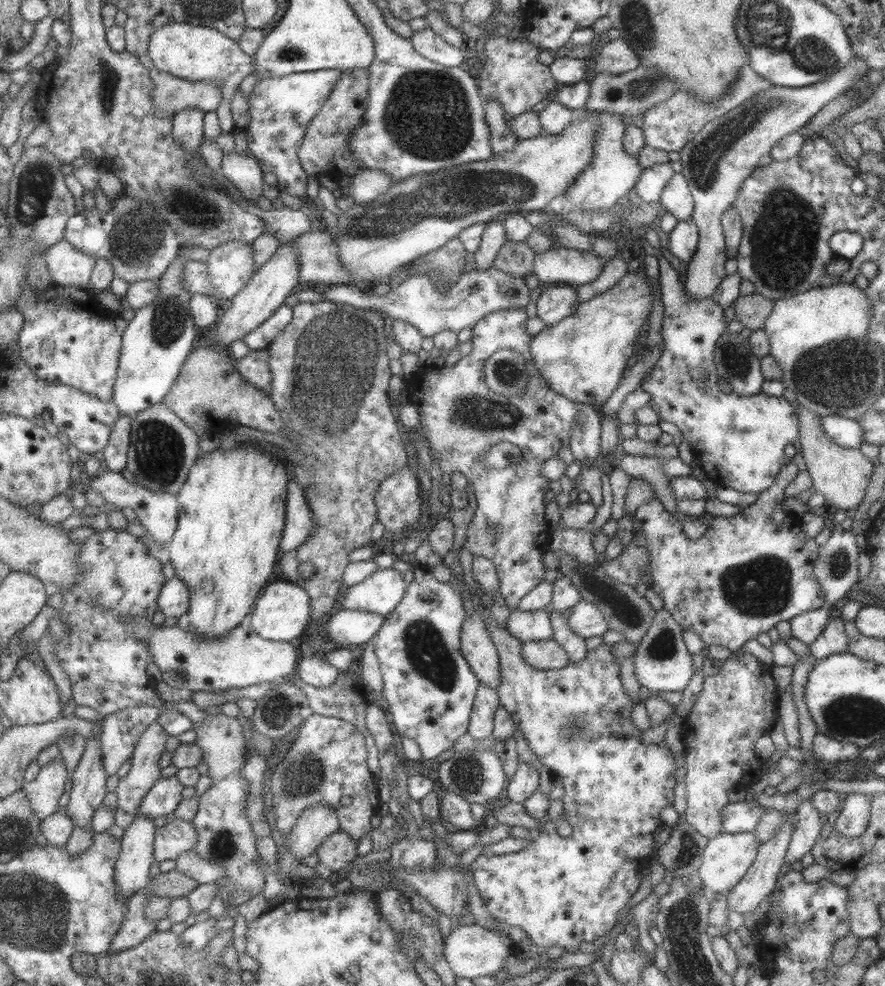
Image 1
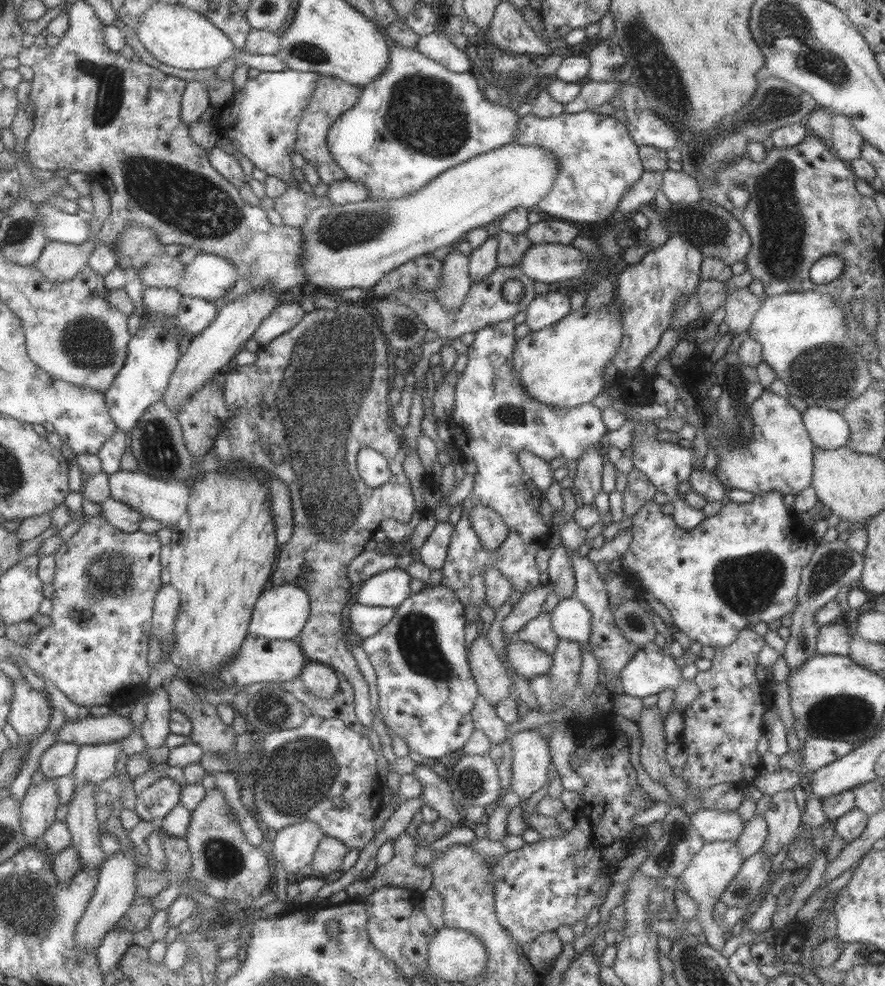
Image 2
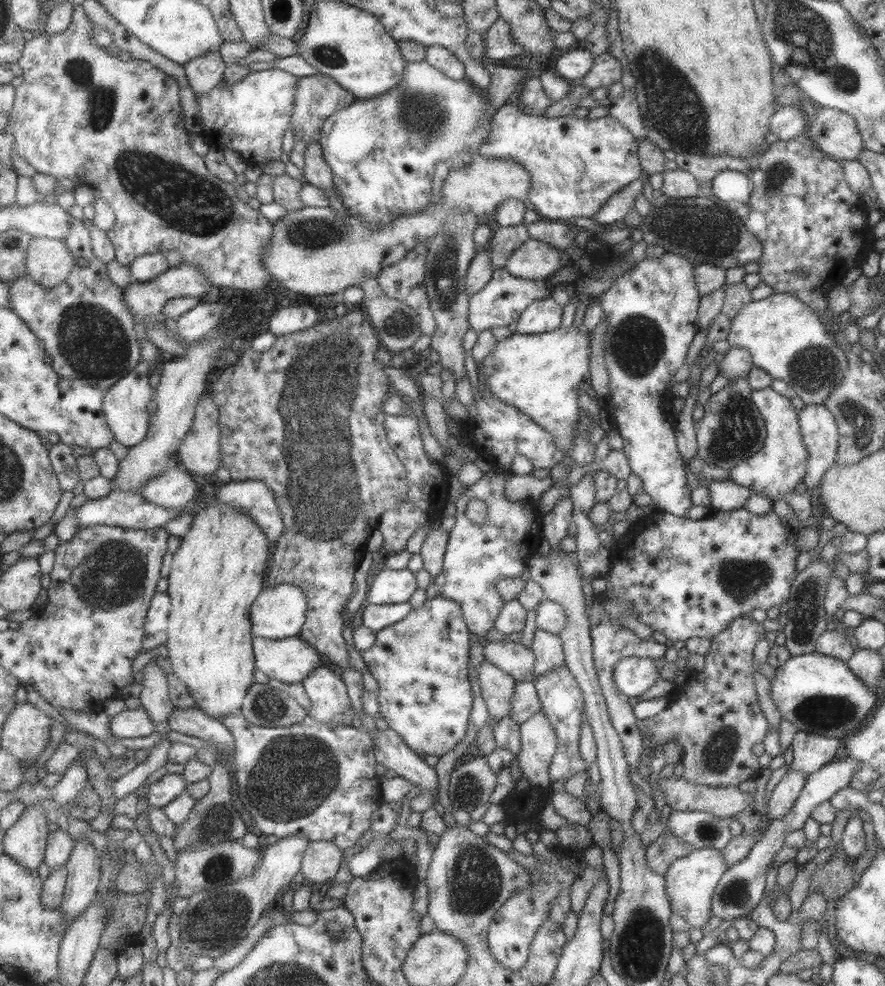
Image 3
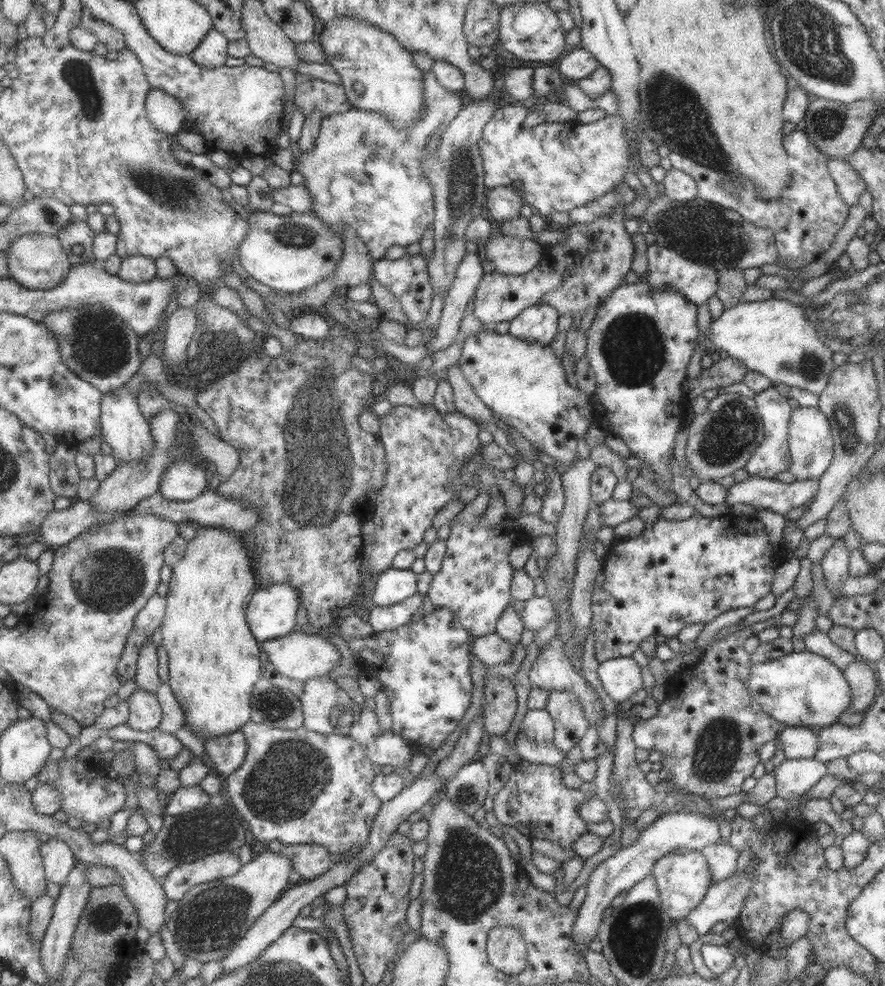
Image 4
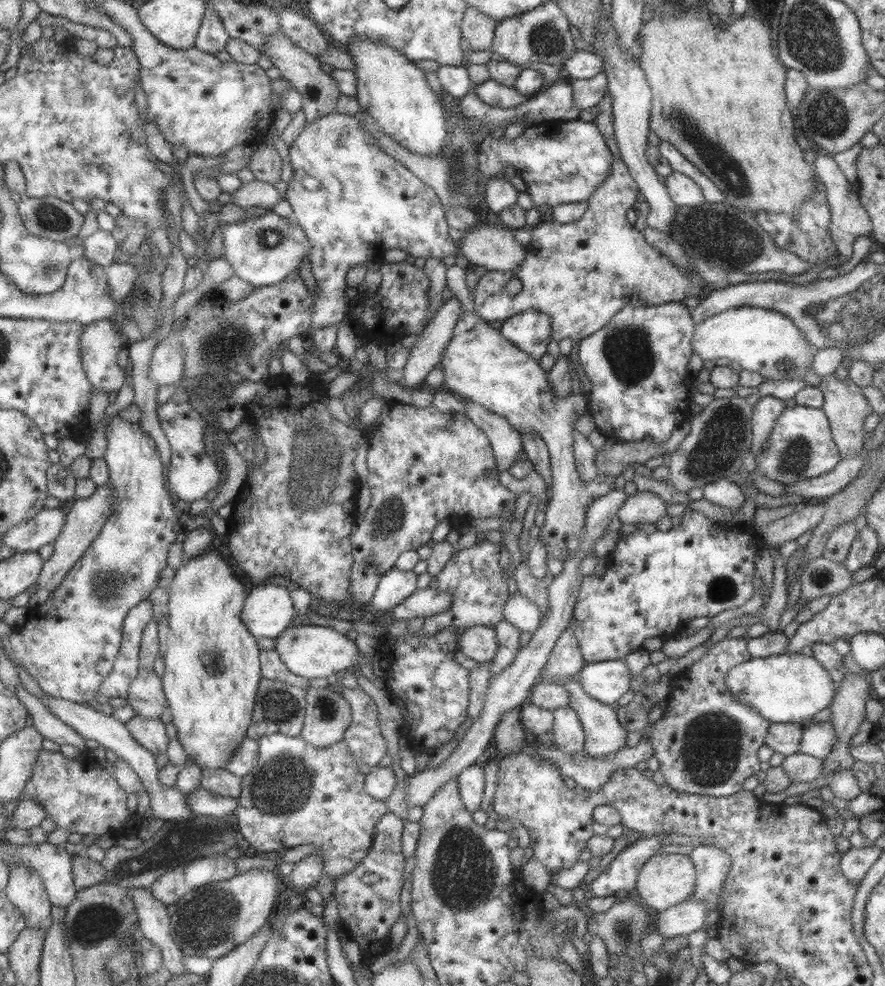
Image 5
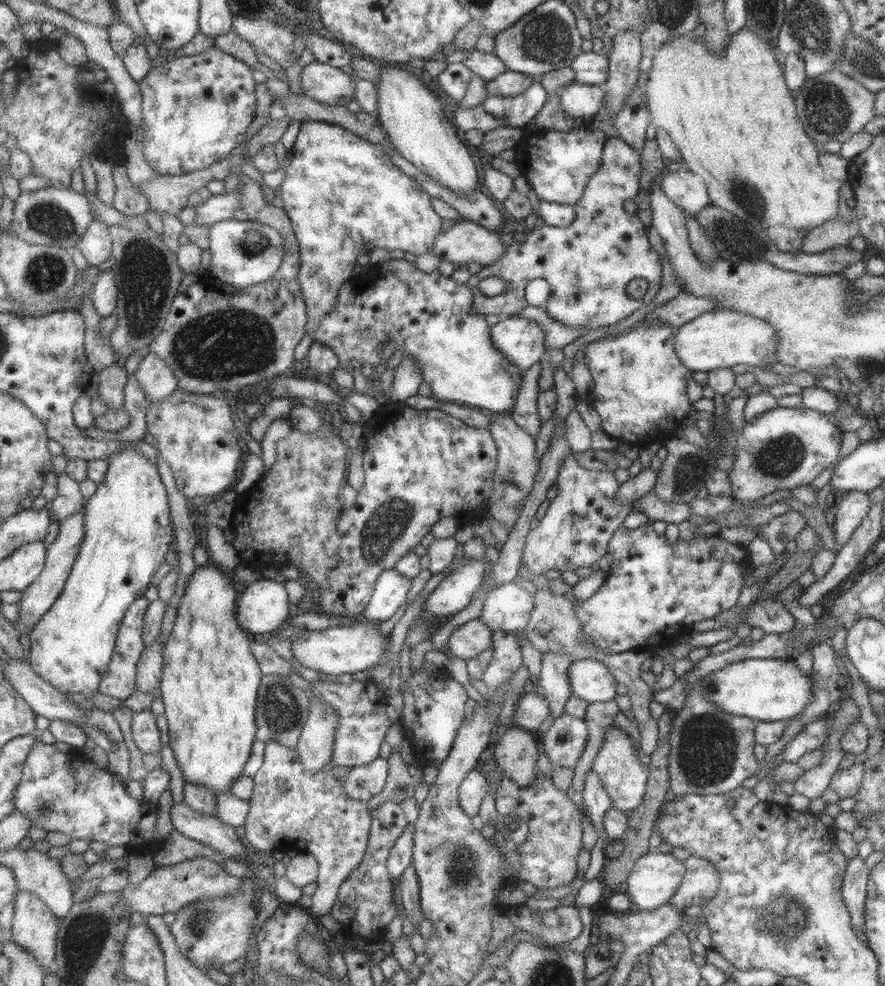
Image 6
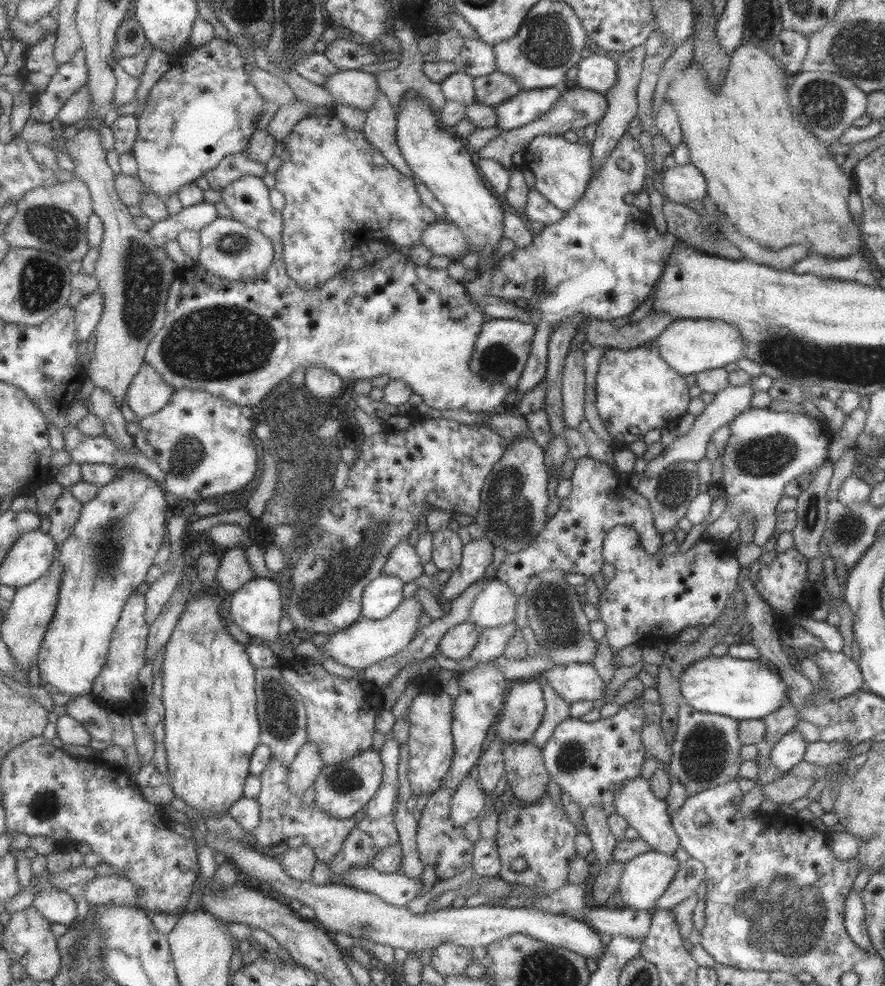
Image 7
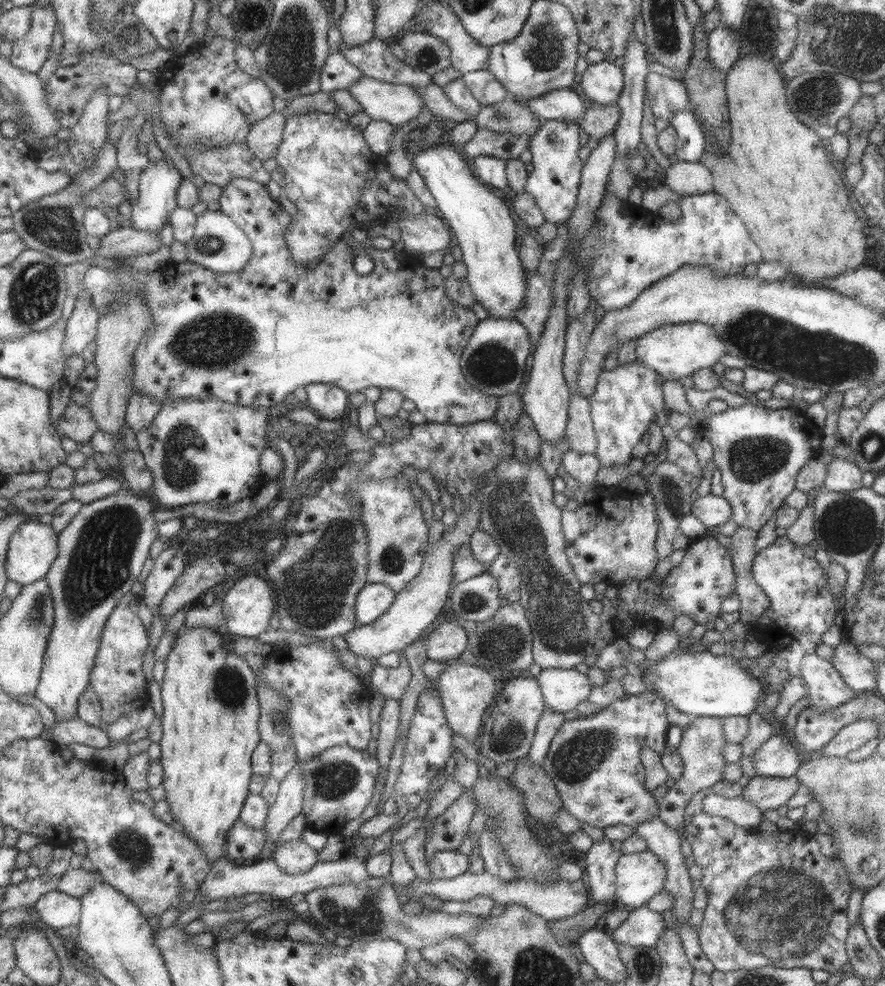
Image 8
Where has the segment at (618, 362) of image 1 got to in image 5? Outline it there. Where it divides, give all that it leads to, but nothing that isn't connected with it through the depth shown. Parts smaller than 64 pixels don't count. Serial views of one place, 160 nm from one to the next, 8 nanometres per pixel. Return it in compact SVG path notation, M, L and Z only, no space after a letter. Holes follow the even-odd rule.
M463 311L455 323L454 339L444 350L443 360L441 362L444 372L444 380L447 388L453 391L462 399L472 400L476 404L482 405L497 416L501 416L513 425L515 432L523 433L530 430L536 434L547 447L550 456L550 471L552 476L551 496L547 503L545 519L540 533L532 541L537 540L543 543L545 550L550 556L557 560L567 560L580 545L580 534L584 525L584 516L588 504L591 504L595 498L599 498L613 488L614 476L603 473L603 476L597 476L591 480L582 480L578 477L574 465L574 456L572 453L572 444L574 441L573 419L588 413L587 393L581 390L580 393L569 393L566 397L556 397L554 388L551 388L548 381L548 372L543 370L540 362L533 358L527 352L519 350L515 344L511 344L506 337L497 329L492 328L489 322L477 316L474 312L467 313Z

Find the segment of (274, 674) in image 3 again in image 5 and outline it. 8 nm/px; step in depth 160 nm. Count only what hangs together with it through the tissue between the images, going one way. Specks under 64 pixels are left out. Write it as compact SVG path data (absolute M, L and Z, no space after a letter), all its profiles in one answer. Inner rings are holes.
M302 625L289 628L283 635L275 640L275 650L281 655L283 663L291 672L307 679L327 679L342 670L354 668L359 662L359 648L347 634L341 634L333 628L317 625Z

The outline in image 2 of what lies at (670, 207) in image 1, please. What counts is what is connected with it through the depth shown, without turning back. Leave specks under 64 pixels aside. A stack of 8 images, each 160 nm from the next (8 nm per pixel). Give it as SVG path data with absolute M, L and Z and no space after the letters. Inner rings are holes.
M666 169L662 172L661 193L665 194L667 201L673 206L695 205L701 200L699 186L689 175Z

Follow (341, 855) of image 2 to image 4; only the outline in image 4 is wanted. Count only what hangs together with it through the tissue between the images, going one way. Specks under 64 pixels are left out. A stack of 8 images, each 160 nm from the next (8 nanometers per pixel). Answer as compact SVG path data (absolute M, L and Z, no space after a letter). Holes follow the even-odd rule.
M301 844L301 846L289 846L285 850L289 856L293 856L294 870L298 872L302 881L312 881L323 876L335 864L331 851L322 844Z

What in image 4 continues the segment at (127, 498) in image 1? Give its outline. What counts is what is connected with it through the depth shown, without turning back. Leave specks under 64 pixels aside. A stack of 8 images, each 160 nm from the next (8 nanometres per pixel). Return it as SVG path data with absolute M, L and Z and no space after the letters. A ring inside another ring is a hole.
M176 456L162 476L158 492L171 500L184 503L201 496L209 486L209 480L203 468L191 463L188 459L181 460L179 456Z

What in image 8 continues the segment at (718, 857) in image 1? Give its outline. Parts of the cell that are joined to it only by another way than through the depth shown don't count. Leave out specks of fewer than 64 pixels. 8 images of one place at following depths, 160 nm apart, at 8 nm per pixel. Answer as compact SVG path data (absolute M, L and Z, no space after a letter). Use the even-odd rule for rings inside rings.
M648 850L622 854L614 867L615 901L637 908L663 889L666 870Z

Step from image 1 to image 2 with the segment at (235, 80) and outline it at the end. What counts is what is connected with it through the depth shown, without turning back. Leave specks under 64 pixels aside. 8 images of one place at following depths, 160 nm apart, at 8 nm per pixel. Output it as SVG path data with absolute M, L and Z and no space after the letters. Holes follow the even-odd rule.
M154 2L150 10L142 16L135 34L139 36L140 42L150 54L163 64L173 67L187 70L218 69L226 60L234 58L241 66L245 64L248 68L256 68L263 72L279 72L290 69L286 62L276 54L249 54L244 49L240 49L217 24L213 24L200 12L195 12L180 4Z

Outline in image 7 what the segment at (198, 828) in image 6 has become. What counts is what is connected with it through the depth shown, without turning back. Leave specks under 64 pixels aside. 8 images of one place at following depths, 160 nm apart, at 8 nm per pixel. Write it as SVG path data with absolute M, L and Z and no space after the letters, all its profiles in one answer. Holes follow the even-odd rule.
M207 830L204 843L211 849L222 853L225 858L232 858L236 868L251 878L258 879L262 887L269 887L283 897L294 898L304 905L316 910L314 919L331 934L341 932L355 938L366 938L376 943L403 948L408 952L415 950L436 949L440 944L454 942L464 947L484 946L511 934L526 934L535 940L546 942L551 946L566 948L586 957L601 956L603 950L599 936L581 916L569 916L561 913L545 912L531 907L506 908L502 903L477 905L475 907L448 906L437 911L425 911L421 914L411 912L405 906L395 906L389 900L353 886L329 883L318 886L309 881L300 881L287 874L282 861L277 857L265 856L257 849L234 841L225 835Z

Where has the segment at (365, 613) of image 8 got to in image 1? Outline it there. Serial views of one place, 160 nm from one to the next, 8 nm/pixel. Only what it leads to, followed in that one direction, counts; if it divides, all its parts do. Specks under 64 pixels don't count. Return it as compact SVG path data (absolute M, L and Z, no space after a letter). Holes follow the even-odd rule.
M393 567L377 569L363 582L348 588L341 600L341 609L387 617L401 604L407 589L408 583L403 580L402 572Z

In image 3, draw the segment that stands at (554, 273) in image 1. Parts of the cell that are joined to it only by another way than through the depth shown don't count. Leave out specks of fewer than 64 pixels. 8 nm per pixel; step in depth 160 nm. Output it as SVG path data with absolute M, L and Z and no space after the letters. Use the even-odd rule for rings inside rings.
M528 238L511 253L503 268L519 279L547 280L549 275L562 268L559 249L555 250L550 244Z

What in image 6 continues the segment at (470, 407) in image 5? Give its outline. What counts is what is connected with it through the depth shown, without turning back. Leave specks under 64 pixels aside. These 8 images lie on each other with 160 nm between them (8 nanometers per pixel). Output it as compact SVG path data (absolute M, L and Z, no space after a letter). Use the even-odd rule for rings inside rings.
M487 410L483 411L483 415L490 418L488 424L490 428L488 430L491 431L494 443L498 444L498 464L494 480L492 480L491 495L488 497L488 503L486 504L488 512L491 513L491 519L487 519L487 521L494 522L497 520L500 528L502 526L507 527L510 531L519 514L515 506L519 500L524 500L529 494L536 476L538 463L534 457L534 439L522 428L519 428L519 425L515 424L511 416L491 414Z

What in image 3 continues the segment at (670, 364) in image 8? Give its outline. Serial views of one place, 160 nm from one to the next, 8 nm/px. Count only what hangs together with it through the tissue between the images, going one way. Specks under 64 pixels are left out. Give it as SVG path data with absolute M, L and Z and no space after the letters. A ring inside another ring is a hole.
M772 292L766 298L757 301L748 302L738 313L733 320L730 320L729 333L727 334L727 342L731 347L744 348L746 351L751 353L752 363L761 368L772 376L772 378L782 380L786 382L793 390L796 396L798 396L805 405L819 404L824 405L829 393L842 381L844 377L844 372L847 370L848 362L846 359L846 354L841 351L836 345L833 338L831 338L826 331L826 328L822 325L820 318L804 303L799 300L796 296L791 296L787 293L775 293Z

